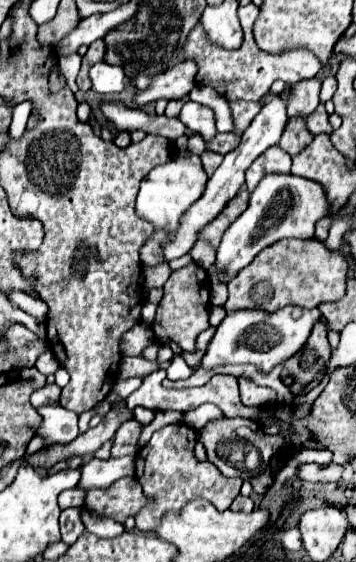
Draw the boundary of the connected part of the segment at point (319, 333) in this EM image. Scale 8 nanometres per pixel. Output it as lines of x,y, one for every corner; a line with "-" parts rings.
322,321
316,323
304,349
300,349
292,359
288,359
288,363
284,363
288,373
302,385
308,385
330,359
330,345
326,331
328,329

